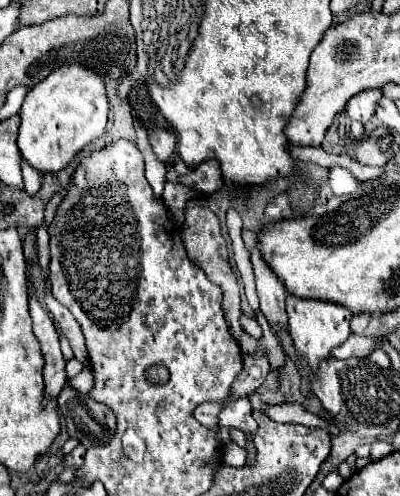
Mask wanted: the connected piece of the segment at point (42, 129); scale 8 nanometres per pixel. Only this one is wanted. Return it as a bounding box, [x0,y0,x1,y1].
[17,66,107,174]

